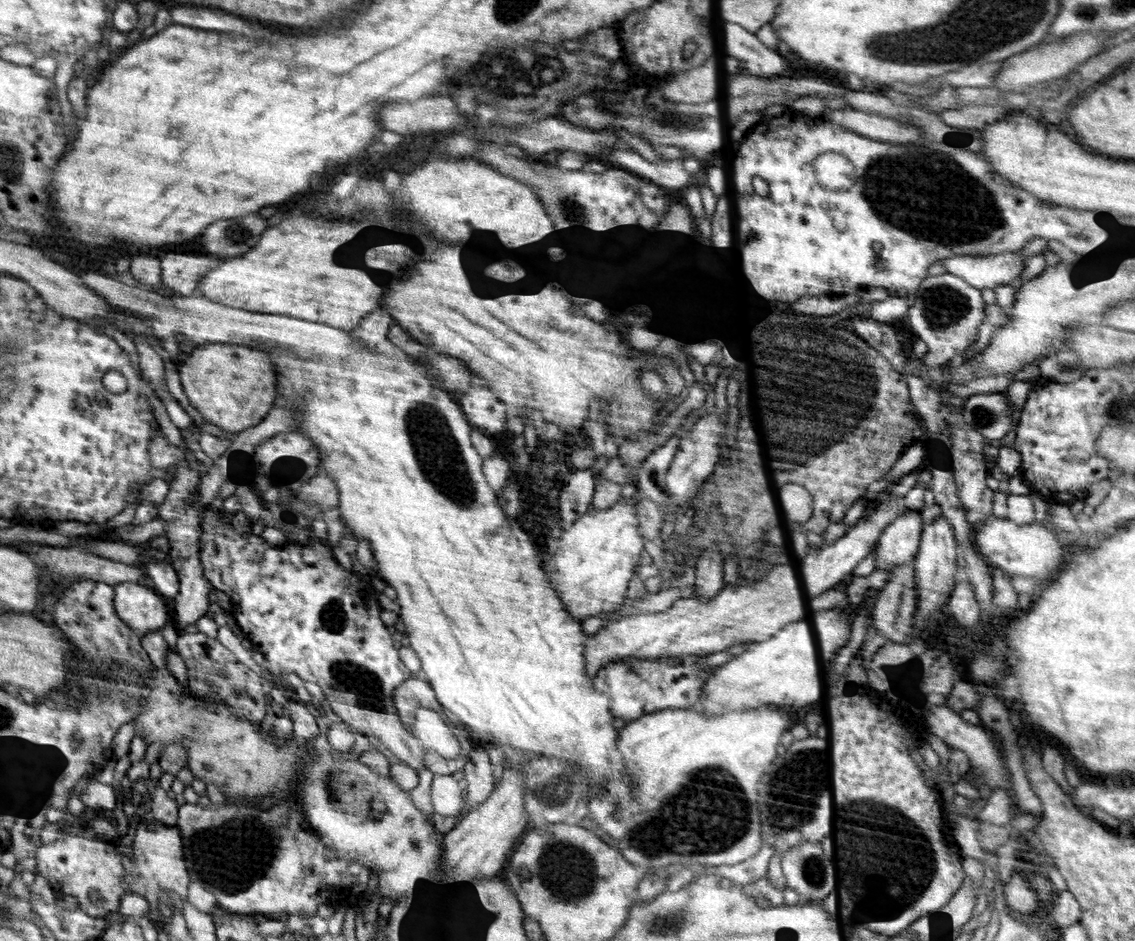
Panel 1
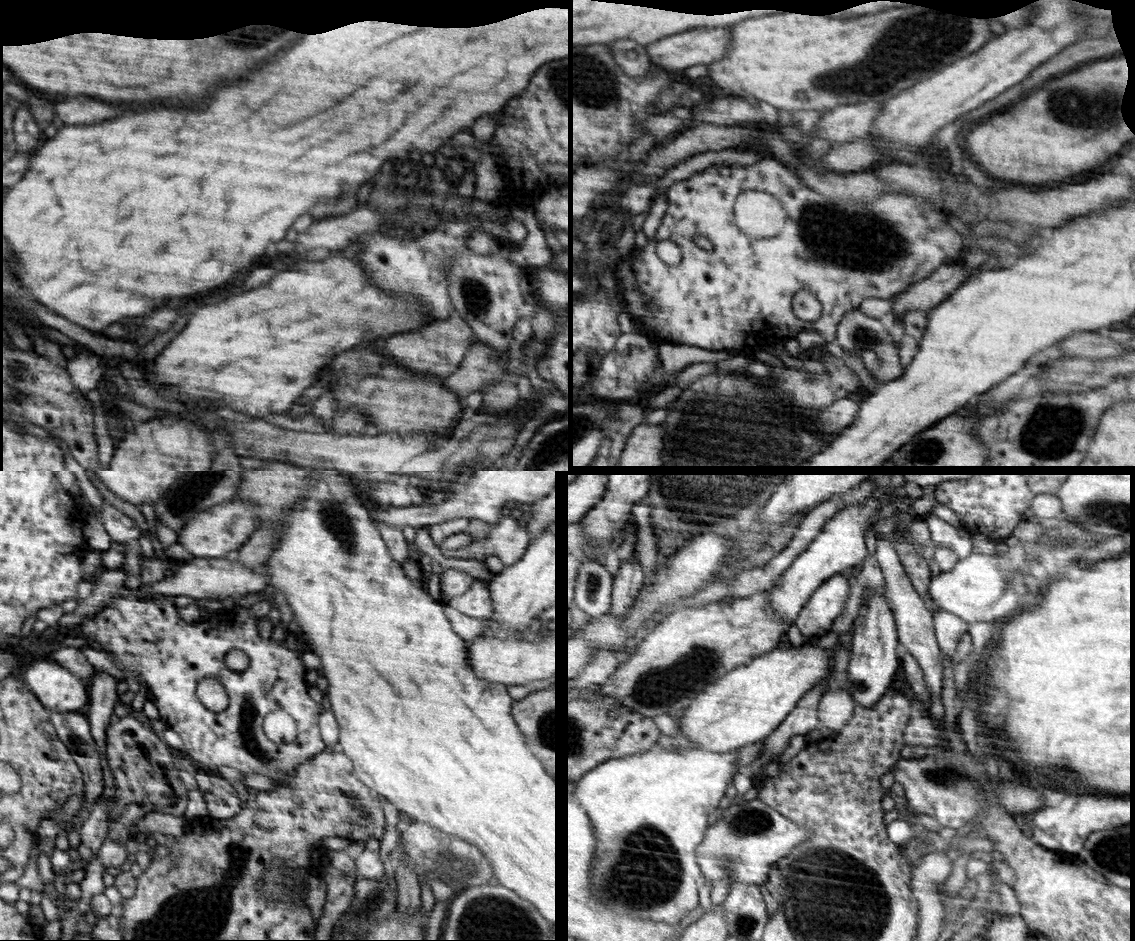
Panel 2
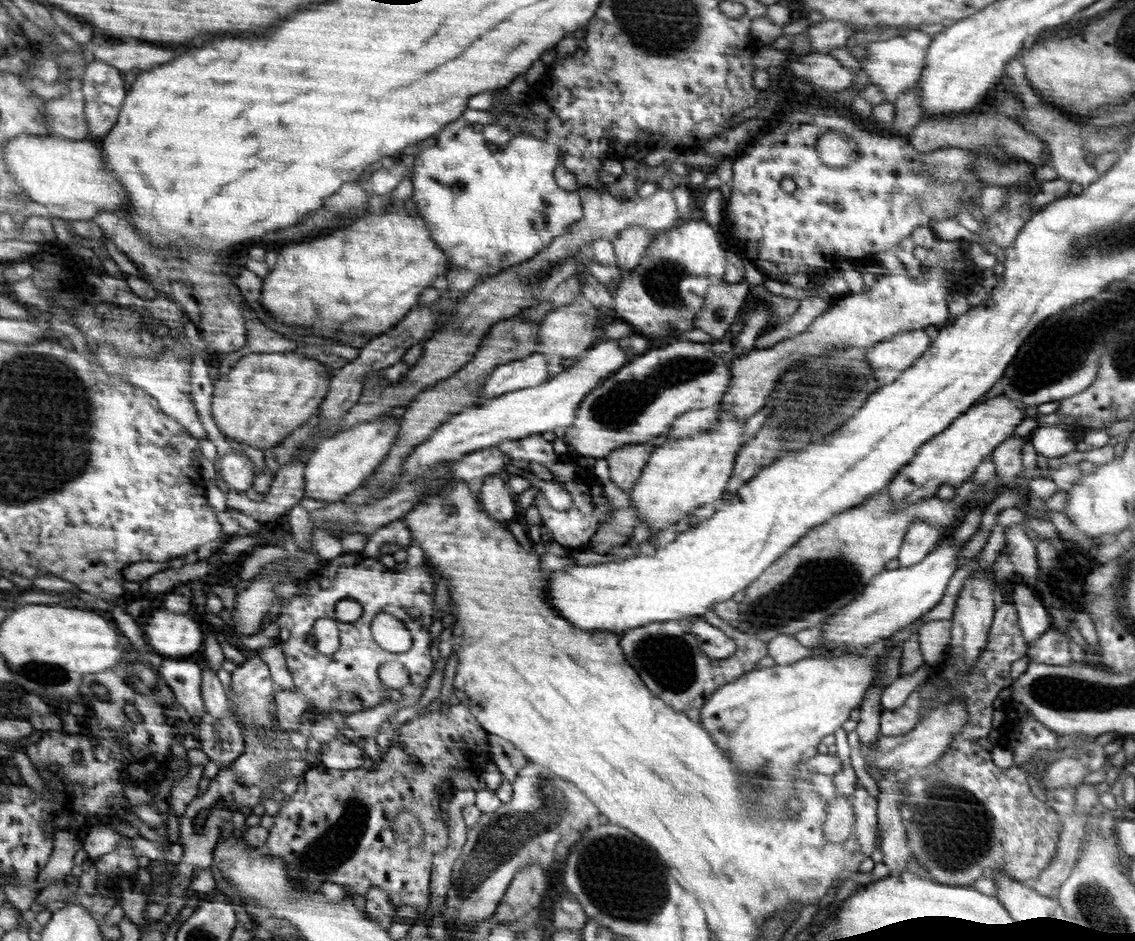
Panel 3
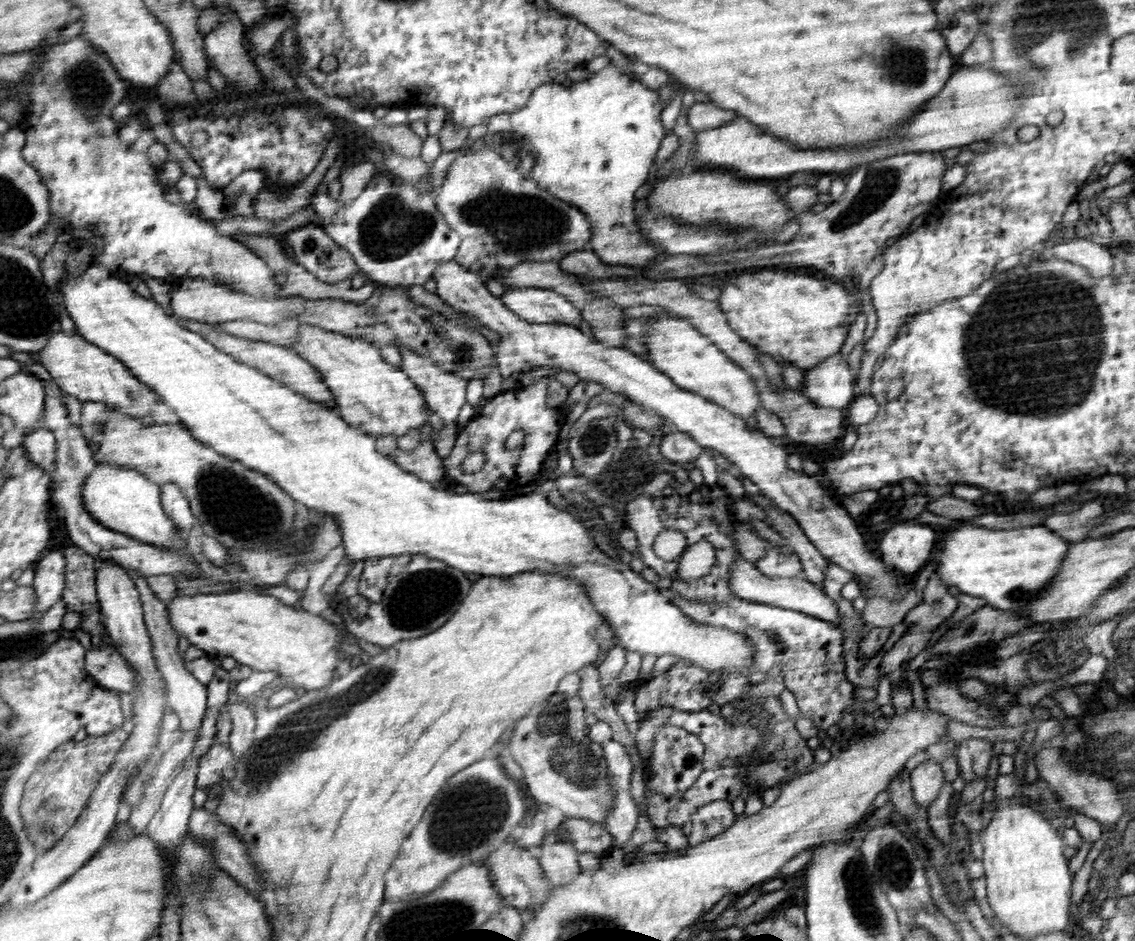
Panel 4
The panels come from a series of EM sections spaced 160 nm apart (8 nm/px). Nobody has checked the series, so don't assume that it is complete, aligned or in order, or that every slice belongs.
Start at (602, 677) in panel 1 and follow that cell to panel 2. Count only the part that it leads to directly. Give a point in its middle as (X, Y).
(572, 733)

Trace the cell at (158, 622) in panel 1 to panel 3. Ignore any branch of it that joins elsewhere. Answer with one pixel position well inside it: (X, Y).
(170, 634)

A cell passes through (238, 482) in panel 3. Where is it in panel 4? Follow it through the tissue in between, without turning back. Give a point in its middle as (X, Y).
(829, 384)

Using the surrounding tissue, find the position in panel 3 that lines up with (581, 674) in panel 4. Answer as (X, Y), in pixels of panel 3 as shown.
(507, 738)

